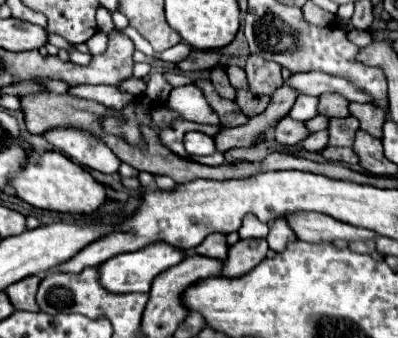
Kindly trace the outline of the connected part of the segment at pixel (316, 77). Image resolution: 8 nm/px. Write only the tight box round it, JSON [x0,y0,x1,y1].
[284,72,370,102]

